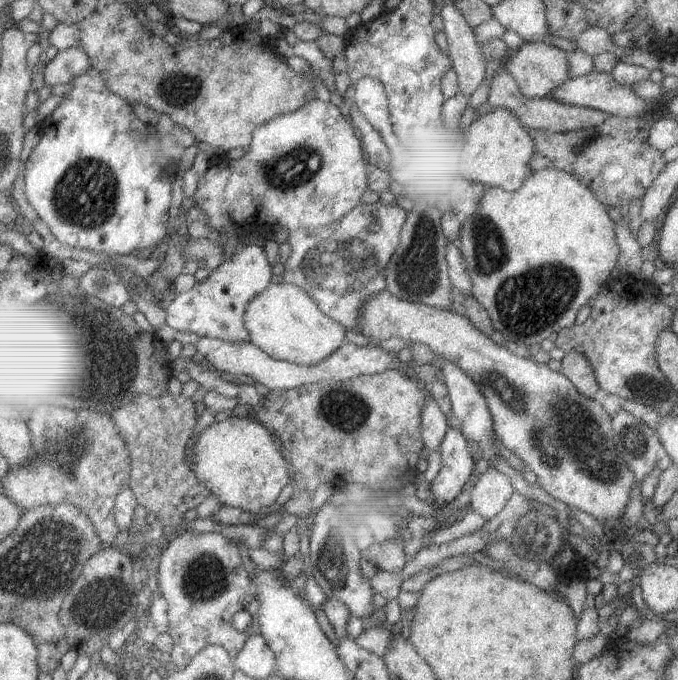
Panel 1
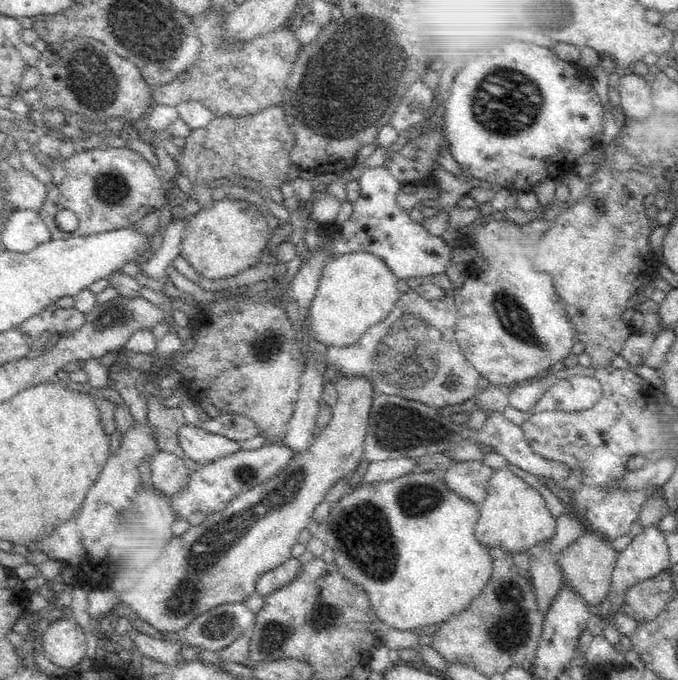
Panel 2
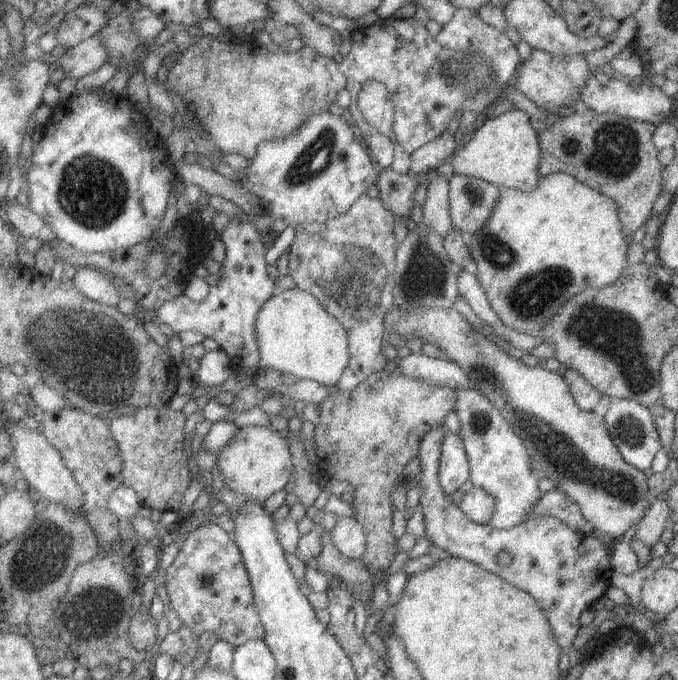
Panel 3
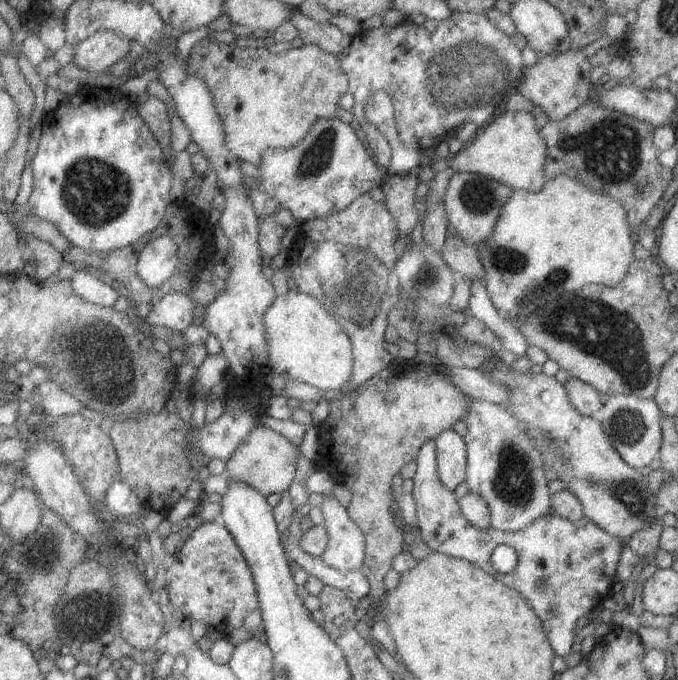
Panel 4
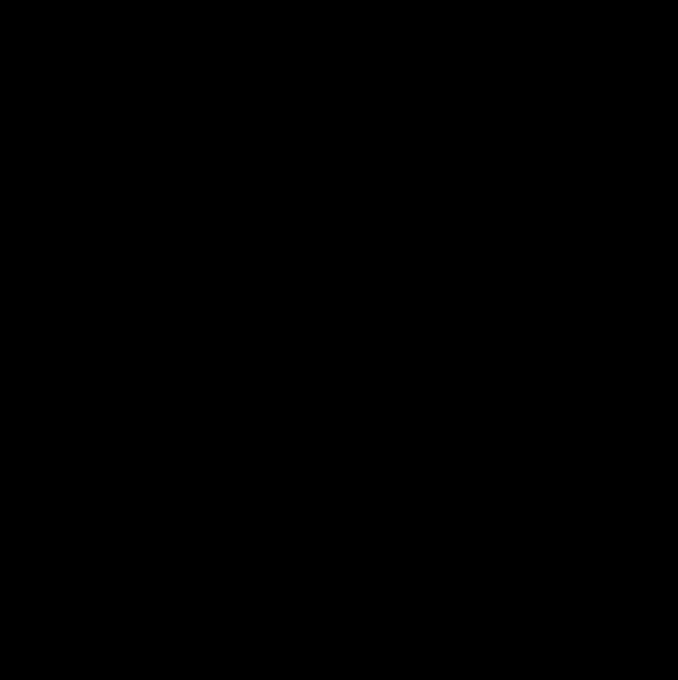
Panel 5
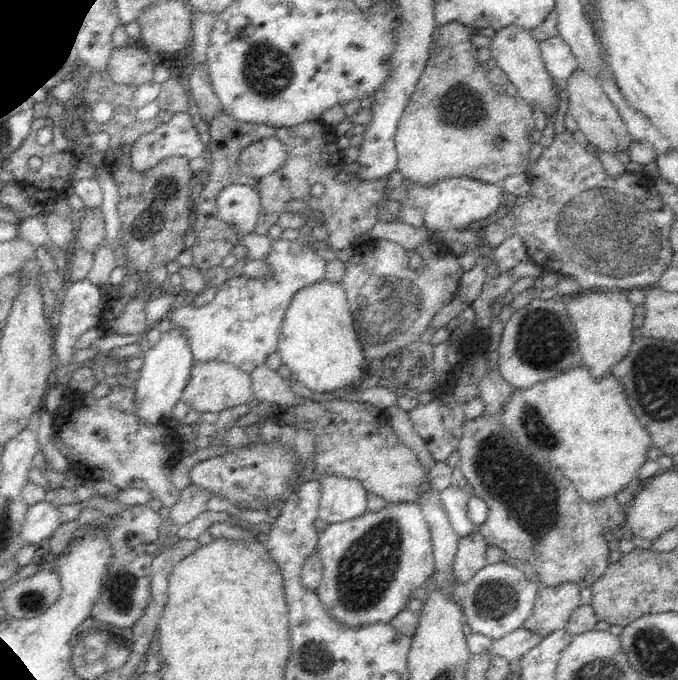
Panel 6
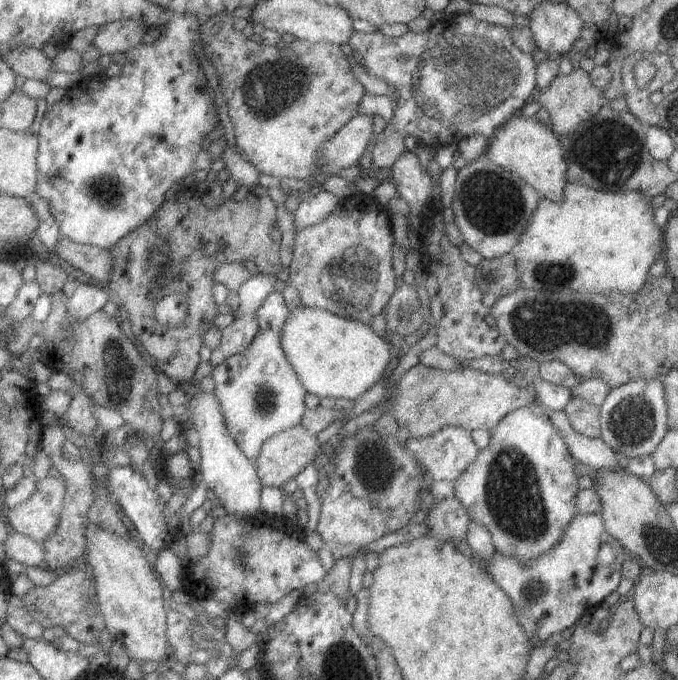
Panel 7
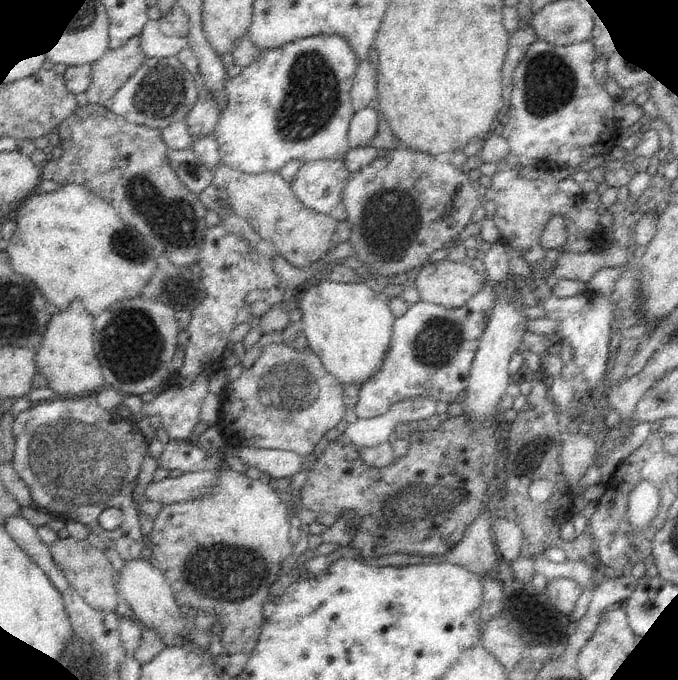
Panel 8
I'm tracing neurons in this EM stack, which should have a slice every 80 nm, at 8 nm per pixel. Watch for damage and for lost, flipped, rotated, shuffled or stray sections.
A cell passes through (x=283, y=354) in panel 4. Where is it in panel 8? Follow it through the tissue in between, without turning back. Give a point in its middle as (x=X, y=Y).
(x=348, y=325)

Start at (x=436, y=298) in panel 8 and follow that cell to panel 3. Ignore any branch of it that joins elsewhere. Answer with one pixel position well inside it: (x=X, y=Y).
(x=256, y=463)

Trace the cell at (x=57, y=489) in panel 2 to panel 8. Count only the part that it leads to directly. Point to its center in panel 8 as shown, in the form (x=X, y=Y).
(x=442, y=45)

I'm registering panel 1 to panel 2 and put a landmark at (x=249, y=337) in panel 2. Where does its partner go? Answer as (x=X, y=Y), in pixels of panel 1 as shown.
(x=343, y=430)

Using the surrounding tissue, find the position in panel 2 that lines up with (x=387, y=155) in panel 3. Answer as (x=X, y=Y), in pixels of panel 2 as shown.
(x=520, y=403)

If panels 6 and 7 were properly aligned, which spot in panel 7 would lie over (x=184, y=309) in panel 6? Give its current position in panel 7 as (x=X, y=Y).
(x=204, y=423)

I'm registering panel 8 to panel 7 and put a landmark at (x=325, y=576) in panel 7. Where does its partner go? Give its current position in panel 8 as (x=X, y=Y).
(x=500, y=167)

